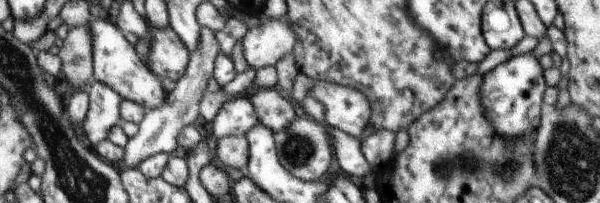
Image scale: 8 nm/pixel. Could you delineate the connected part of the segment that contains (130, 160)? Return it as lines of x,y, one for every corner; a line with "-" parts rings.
203,26
203,39
197,51
191,52
191,63
187,75
178,81
176,88
169,95
167,103
159,109
146,108
145,121
141,123
141,131
137,137
131,138
129,145
125,148
126,155
118,166
121,170
139,169
149,157
155,157
160,153
176,155
181,152
179,135
185,127
193,125
201,116
201,101
205,91
209,89
211,77
216,70
216,62
221,55
221,45
217,39
217,32
210,27

